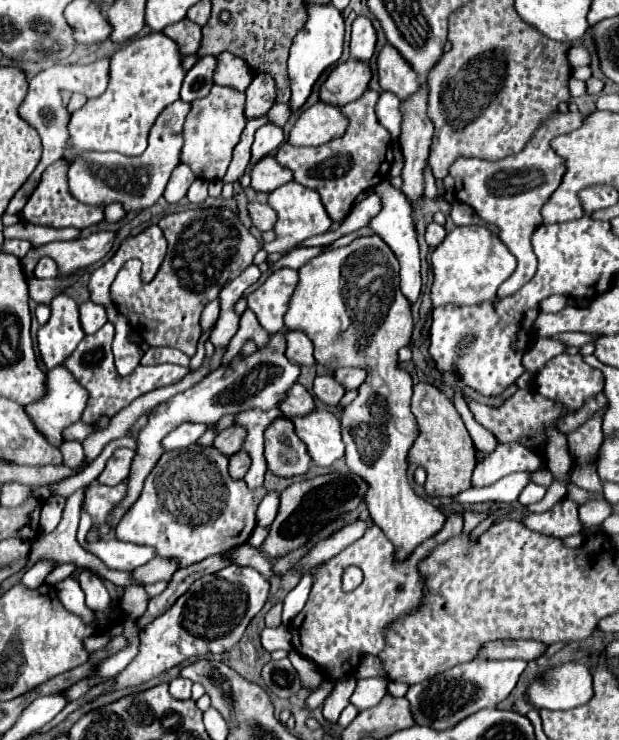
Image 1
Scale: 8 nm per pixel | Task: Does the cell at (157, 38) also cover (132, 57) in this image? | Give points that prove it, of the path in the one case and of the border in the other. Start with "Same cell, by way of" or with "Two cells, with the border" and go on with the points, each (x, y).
Same cell, by way of (134, 58)

